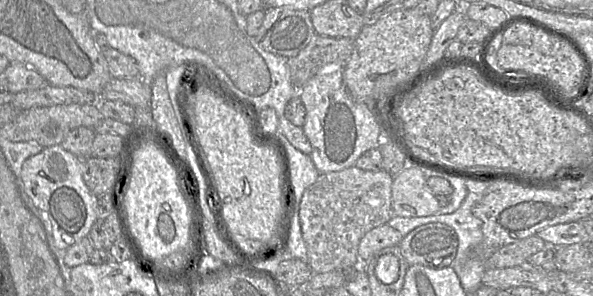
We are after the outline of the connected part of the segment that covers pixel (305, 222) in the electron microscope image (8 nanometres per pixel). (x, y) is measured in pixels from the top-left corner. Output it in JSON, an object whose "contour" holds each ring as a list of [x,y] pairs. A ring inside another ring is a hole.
{"contour":[[[355,165],[334,172],[320,173],[314,184],[303,193],[300,204],[300,222],[306,243],[308,264],[313,273],[333,270],[355,270],[358,265],[358,246],[363,236],[375,227],[386,224],[393,217],[392,183],[387,171],[368,171]]]}

